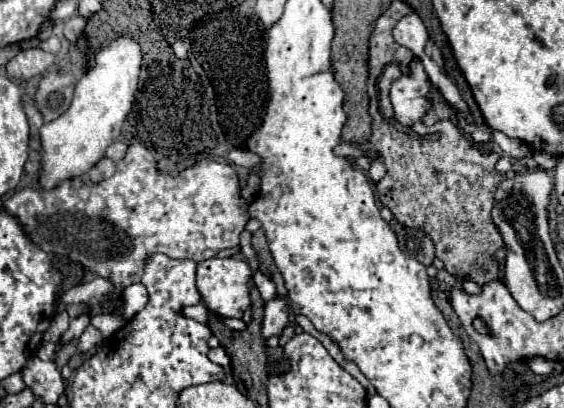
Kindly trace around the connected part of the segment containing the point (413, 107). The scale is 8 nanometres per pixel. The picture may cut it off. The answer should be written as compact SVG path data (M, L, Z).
M420 61L410 63L410 69L412 69L412 75L402 75L398 81L392 83L392 89L390 89L390 99L394 105L396 119L408 127L420 121L420 117L430 107L430 103L426 101L426 95L432 89L430 79Z

